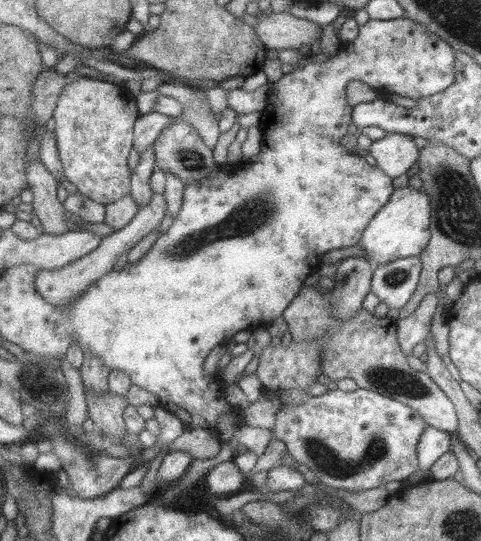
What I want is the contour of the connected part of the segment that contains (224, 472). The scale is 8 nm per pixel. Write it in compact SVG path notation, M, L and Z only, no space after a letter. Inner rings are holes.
M233 460L215 465L207 473L207 486L211 494L232 494L239 492L247 475L243 474Z

